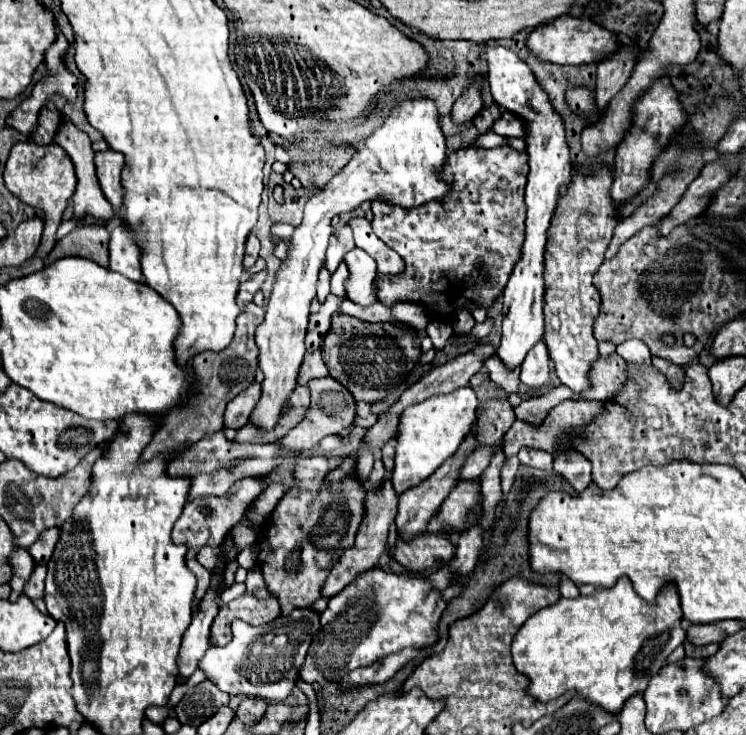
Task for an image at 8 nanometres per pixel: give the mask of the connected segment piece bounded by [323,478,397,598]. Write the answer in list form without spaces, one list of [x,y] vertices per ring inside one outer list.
[[[389,478],[383,480],[377,490],[367,490],[365,514],[363,514],[361,526],[357,530],[355,544],[347,552],[343,552],[343,556],[339,558],[339,564],[335,564],[335,568],[331,570],[331,576],[327,578],[327,592],[323,592],[325,598],[339,594],[353,580],[357,580],[357,576],[361,576],[363,572],[367,572],[379,564],[381,554],[387,550],[387,534],[389,534],[389,526],[393,524],[395,512],[397,512],[397,492],[393,490],[393,484]]]

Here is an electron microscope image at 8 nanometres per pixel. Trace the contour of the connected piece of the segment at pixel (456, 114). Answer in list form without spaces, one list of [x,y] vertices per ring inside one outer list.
[[[479,84],[465,90],[463,96],[459,96],[451,108],[451,122],[455,126],[467,126],[475,116],[477,112],[483,108],[483,102],[481,102],[481,96],[479,96]]]

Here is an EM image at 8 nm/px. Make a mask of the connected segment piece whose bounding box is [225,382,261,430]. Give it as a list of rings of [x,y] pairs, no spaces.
[[[253,382],[249,388],[245,388],[241,394],[237,394],[233,400],[227,402],[227,410],[225,410],[225,426],[227,428],[243,428],[249,422],[249,414],[255,408],[255,404],[259,402],[259,384]]]

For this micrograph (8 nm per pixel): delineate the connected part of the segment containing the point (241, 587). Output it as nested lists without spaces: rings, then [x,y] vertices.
[[[233,584],[233,586],[229,586],[229,588],[221,594],[221,602],[223,602],[223,604],[229,604],[231,600],[239,598],[243,592],[245,592],[245,584]]]

